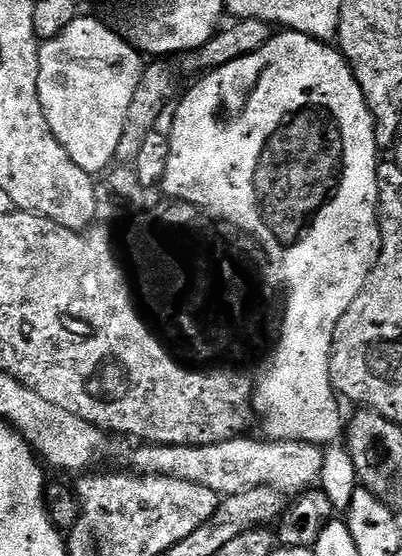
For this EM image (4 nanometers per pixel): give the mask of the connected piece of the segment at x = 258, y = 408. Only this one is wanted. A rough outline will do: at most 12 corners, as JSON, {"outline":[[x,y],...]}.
{"outline":[[282,31],[181,94],[160,182],[270,249],[286,337],[252,409],[344,433],[334,332],[380,150],[333,44]]}

